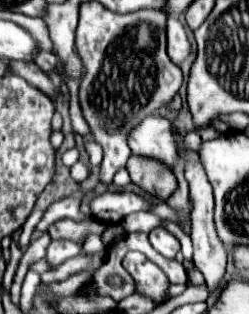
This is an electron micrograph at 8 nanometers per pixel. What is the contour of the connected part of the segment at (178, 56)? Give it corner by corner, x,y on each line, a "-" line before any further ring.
168,17
166,37
168,37
168,55
176,65
180,65
190,53
190,41
186,37
182,23
176,17

